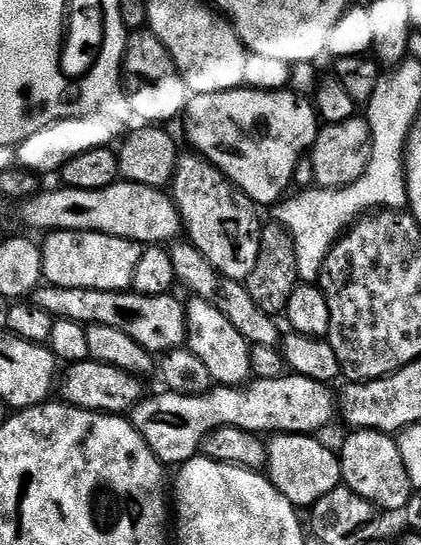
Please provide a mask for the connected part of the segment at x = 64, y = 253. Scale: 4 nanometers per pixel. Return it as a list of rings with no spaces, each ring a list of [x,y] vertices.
[[[52,231],[41,240],[42,277],[49,286],[93,291],[126,291],[142,256],[143,246],[132,240],[91,231]]]

